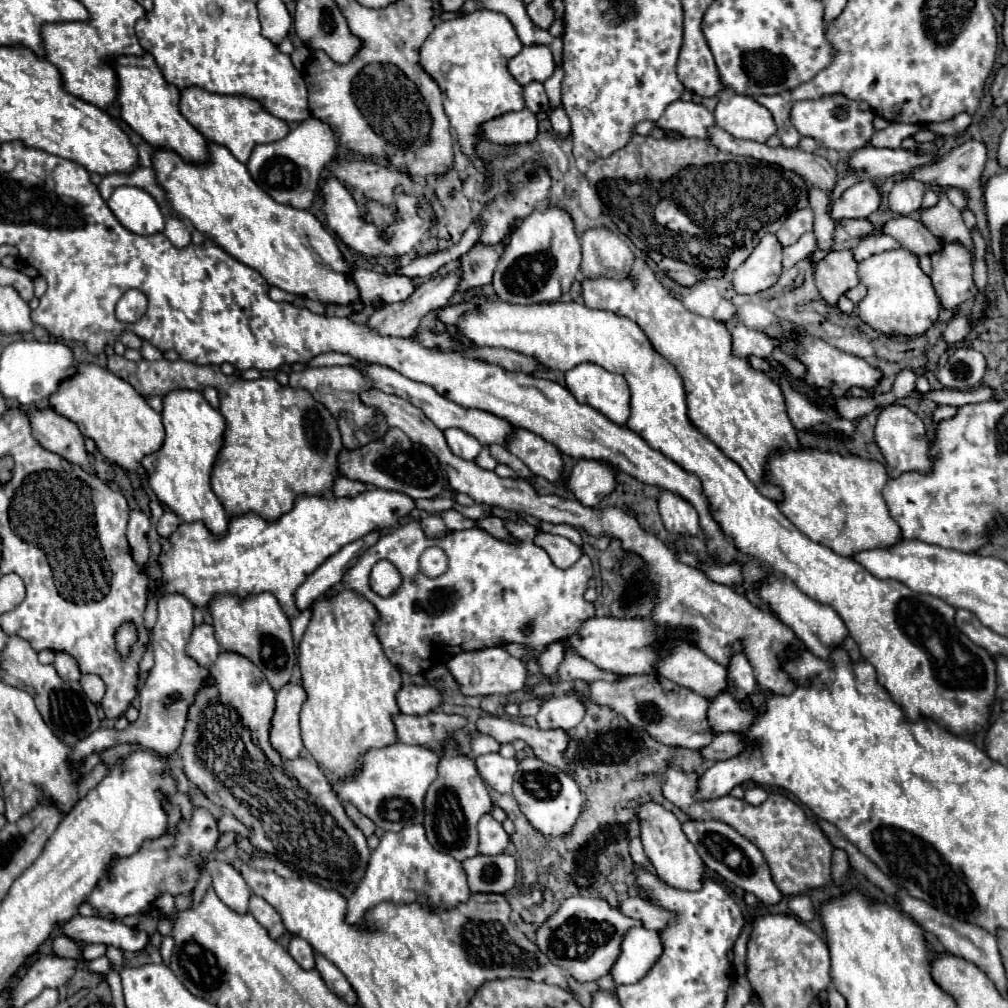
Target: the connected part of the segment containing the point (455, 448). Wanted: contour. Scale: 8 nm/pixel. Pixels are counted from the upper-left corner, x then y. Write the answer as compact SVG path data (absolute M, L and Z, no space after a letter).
M445 430L445 440L447 440L451 452L463 460L475 460L483 448L479 444L479 440L465 434L463 430Z

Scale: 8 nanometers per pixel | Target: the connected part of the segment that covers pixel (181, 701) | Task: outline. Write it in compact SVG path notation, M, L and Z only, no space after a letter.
M161 594L159 616L153 628L155 666L139 690L139 718L121 732L115 732L113 728L95 730L73 746L71 762L81 762L81 758L87 758L93 752L105 752L119 744L139 744L159 754L173 754L179 748L189 702L193 702L193 694L197 694L197 686L201 686L201 678L205 678L205 668L197 666L191 658L185 658L185 642L189 642L193 626L193 604L183 594Z

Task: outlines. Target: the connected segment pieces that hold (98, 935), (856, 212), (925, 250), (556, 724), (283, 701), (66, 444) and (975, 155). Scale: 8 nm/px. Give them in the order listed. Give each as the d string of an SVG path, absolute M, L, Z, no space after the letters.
M77 916L65 922L63 932L69 938L83 940L85 944L107 944L127 952L141 952L149 944L149 934L129 928L123 922L109 922L105 918Z
M865 180L865 182L853 184L841 194L841 198L833 200L831 218L833 222L851 220L851 218L867 218L879 208L879 202L881 202L881 196L877 188L873 186L871 180Z
M897 216L883 226L883 232L899 240L903 248L915 252L917 256L933 256L943 248L943 240L933 236L923 226L923 222L917 222L913 218Z
M565 694L559 698L545 700L537 712L537 724L541 730L569 730L581 722L585 708L581 706L579 696Z
M285 684L275 696L275 714L269 726L269 742L281 758L297 758L303 752L299 732L299 712L305 702L305 690L297 684Z
M37 410L27 412L33 426L33 436L47 450L61 454L71 464L89 468L89 452L85 450L85 438L75 422L69 422L65 416L55 410Z
M969 140L969 142L961 144L959 148L955 148L953 152L949 152L947 156L943 156L941 162L929 164L929 166L919 168L919 170L913 170L913 172L907 174L907 178L919 180L919 182L923 182L925 186L931 186L931 188L961 188L961 190L967 190L973 196L973 214L975 214L976 225L986 242L989 242L990 232L984 210L984 202L981 200L981 186L979 186L985 162L987 162L987 144L983 140Z

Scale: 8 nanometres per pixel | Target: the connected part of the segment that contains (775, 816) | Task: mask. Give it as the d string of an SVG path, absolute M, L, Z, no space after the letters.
M667 766L665 778L663 778L663 796L675 804L677 808L683 808L683 812L693 820L719 820L735 828L741 836L745 836L749 842L753 842L765 856L775 886L781 890L783 896L795 896L801 894L807 888L819 888L825 886L831 880L831 854L833 846L821 832L821 828L811 822L805 812L783 794L769 794L769 798L759 804L751 806L745 800L723 796L715 800L697 800L697 772L683 772L675 766Z

